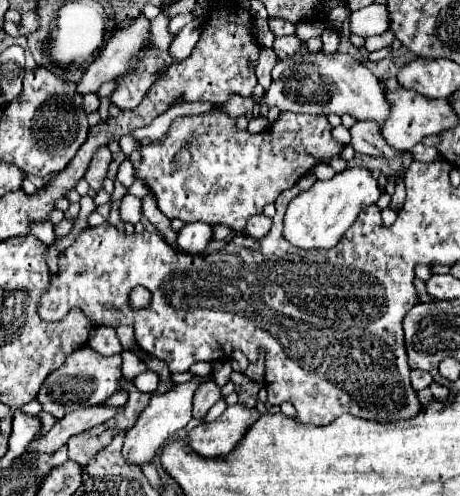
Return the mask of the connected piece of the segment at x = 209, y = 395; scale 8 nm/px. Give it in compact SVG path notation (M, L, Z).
M211 378L207 382L201 382L199 388L195 390L193 396L193 418L203 420L205 414L209 412L209 408L221 398L221 388L217 386L217 382Z

